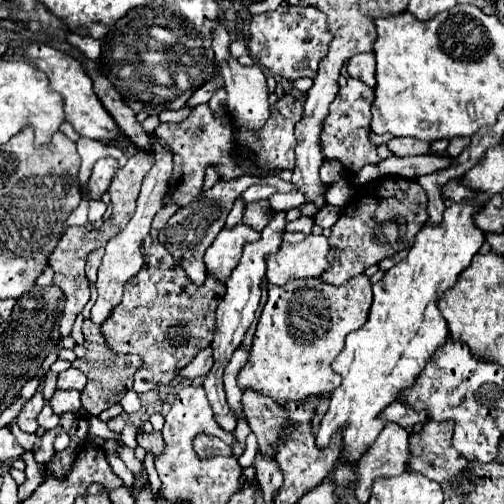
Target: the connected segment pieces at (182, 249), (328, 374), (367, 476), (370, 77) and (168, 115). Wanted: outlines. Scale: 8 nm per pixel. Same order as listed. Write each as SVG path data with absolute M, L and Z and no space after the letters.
M240 175L232 181L218 181L212 189L208 189L194 205L188 205L188 209L180 209L176 211L166 227L160 231L160 243L170 251L170 255L174 257L174 261L184 269L184 273L188 275L188 279L194 285L204 285L206 281L206 265L204 265L204 251L212 245L212 241L216 239L216 235L220 233L220 229L226 223L226 215L232 209L234 201L240 197L240 193L244 193L250 185L268 185L274 187L278 193L290 193L290 191L298 191L296 185L292 185L290 181L282 181L278 177L254 177L254 175Z
M368 275L358 277L358 287L346 285L330 285L320 279L296 279L288 285L276 287L268 285L268 301L262 309L254 345L250 349L248 363L238 373L238 383L242 389L256 389L262 395L268 395L276 403L302 401L314 393L334 391L342 377L332 369L332 361L344 347L344 339L348 333L360 329L368 319L368 309L372 305L372 281Z
M388 423L382 429L380 437L360 461L356 499L366 503L374 479L400 475L408 469L408 457L412 457L408 449L408 437L408 431L396 423Z
M360 53L348 61L348 73L354 79L364 81L368 87L376 85L376 55L374 53Z
M182 107L178 111L162 111L160 113L160 121L182 121L184 117L188 117L192 111L192 107Z

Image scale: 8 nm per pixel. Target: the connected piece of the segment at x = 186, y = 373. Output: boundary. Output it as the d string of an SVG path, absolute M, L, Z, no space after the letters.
M212 347L204 349L204 353L198 353L182 371L180 371L180 377L186 377L186 379L196 379L196 377L204 377L210 369L212 369Z

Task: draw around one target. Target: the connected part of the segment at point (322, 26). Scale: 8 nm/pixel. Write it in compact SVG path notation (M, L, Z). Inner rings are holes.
M280 5L274 11L252 15L248 53L272 75L294 81L300 77L316 77L320 61L328 55L332 35L328 33L326 13L312 5Z

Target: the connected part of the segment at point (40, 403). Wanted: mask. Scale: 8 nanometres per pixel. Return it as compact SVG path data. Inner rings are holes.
M38 389L38 391L34 393L34 397L28 399L26 405L22 407L22 411L18 413L18 417L16 417L18 427L20 427L22 431L26 431L26 433L36 433L36 429L38 429L36 415L40 413L42 407L44 407L44 397L42 397L42 391Z

